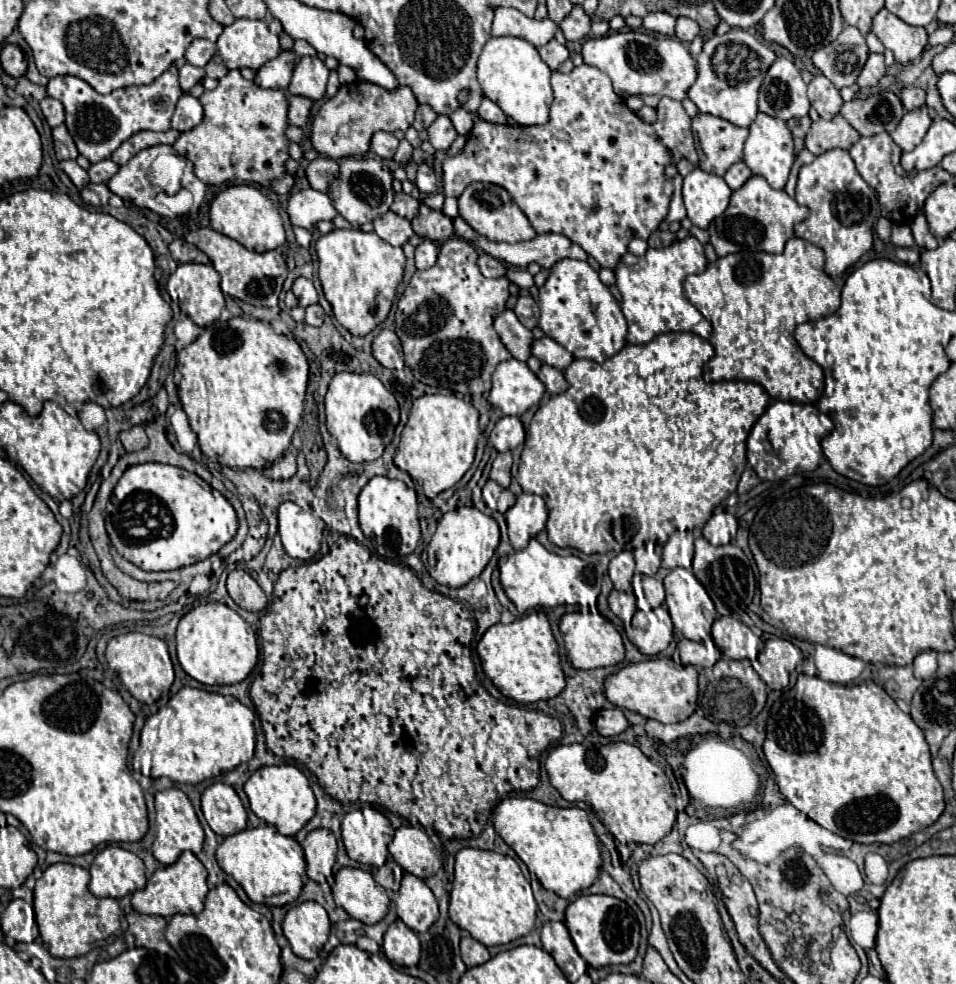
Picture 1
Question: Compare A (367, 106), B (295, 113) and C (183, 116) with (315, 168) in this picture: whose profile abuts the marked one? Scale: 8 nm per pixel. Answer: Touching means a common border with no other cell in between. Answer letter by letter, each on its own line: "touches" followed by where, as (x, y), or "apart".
A: touches (329, 157)
B: apart
C: apart

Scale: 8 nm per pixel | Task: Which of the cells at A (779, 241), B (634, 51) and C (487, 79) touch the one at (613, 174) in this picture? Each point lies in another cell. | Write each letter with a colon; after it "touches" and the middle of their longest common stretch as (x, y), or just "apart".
A: apart
B: touches (608, 76)
C: touches (549, 107)

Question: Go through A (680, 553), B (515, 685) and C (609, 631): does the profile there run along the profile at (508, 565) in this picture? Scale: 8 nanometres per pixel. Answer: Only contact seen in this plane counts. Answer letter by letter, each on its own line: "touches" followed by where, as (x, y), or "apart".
A: apart
B: touches (531, 610)
C: touches (585, 608)

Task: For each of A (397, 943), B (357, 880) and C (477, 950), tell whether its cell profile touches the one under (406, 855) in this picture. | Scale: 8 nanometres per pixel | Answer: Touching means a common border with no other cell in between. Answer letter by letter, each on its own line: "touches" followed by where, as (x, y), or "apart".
A: apart
B: apart
C: apart

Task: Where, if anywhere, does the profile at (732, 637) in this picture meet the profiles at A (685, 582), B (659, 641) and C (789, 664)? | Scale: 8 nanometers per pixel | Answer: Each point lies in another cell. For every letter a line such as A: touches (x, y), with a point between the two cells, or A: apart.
A: touches (712, 626)
B: apart
C: touches (756, 658)

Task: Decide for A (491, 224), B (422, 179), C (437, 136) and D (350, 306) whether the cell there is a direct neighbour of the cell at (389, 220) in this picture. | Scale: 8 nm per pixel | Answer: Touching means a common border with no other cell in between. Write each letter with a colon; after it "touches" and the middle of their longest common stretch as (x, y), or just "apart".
A: apart
B: apart
C: apart
D: touches (385, 240)

